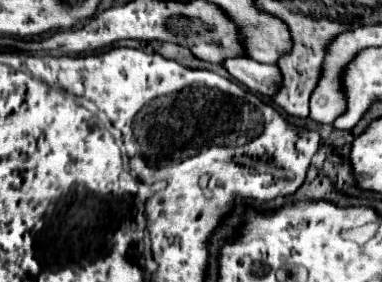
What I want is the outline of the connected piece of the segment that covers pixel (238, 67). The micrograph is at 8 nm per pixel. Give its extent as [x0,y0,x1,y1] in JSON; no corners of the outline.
[222,57,282,97]

